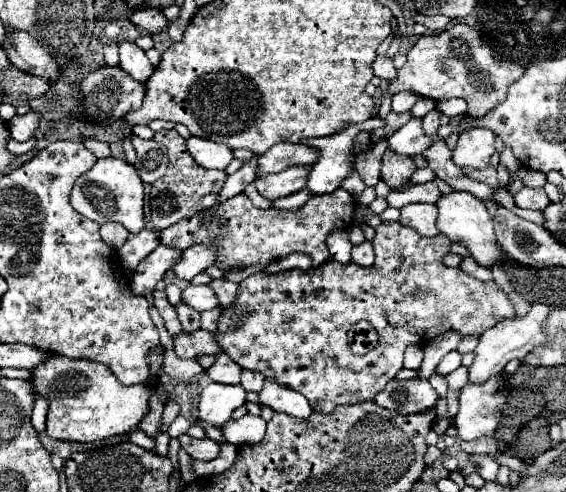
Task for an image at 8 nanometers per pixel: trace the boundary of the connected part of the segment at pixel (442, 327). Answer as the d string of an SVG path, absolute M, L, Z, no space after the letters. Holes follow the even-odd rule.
M383 221L375 231L377 231L377 235L375 235L375 239L373 239L373 247L375 247L375 263L373 263L373 267L363 269L363 267L359 267L359 265L347 265L347 263L341 265L339 261L333 261L333 259L331 259L331 261L325 261L323 265L319 265L317 269L315 269L315 267L311 267L311 269L307 269L307 271L303 271L303 269L289 269L289 271L271 273L271 275L269 275L269 273L253 273L253 275L249 275L245 281L241 281L239 291L237 291L237 299L235 299L233 307L223 309L223 315L221 315L221 319L217 321L219 331L217 331L215 337L217 337L217 341L221 343L221 347L225 349L225 353L227 353L235 363L239 363L243 369L257 371L257 373L261 373L263 377L267 377L267 379L271 379L271 381L283 385L283 387L289 387L289 389L301 393L303 397L307 397L309 405L311 405L315 411L331 413L337 405L353 405L353 403L373 401L375 395L377 395L379 391L385 389L387 381L391 381L391 377L395 377L397 371L401 369L401 365L403 365L403 353L405 353L407 345L413 345L413 343L425 345L425 343L429 343L431 339L435 339L437 335L443 335L443 333L447 333L447 331L455 331L455 333L459 333L461 337L469 337L469 335L477 335L477 337L479 337L483 331L491 329L491 327L497 325L499 321L511 319L511 317L517 315L515 309L513 309L513 305L511 305L511 301L509 301L509 297L503 293L501 287L497 287L495 283L477 281L477 279L469 277L467 273L463 273L459 267L451 269L451 267L445 267L445 265L441 263L443 255L449 253L449 245L451 245L451 241L447 241L447 237L443 237L443 235L437 235L437 237L423 237L423 235L419 235L415 229L405 227L405 225L401 225L399 221ZM361 319L369 321L369 323L375 327L375 331L379 333L379 341L377 341L377 347L371 349L367 355L353 355L353 351L349 349L349 343L347 343L347 331L349 331L349 327L351 327L353 323L357 323L357 321L361 321Z

